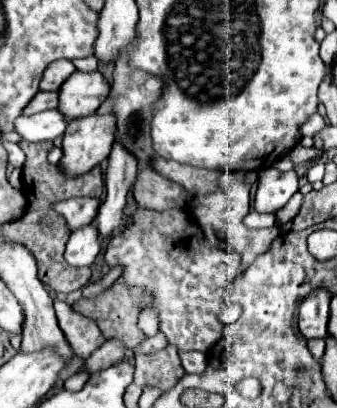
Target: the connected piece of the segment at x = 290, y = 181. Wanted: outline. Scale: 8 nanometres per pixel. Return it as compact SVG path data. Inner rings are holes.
M268 167L258 173L254 209L258 213L274 213L280 207L284 207L296 191L298 191L298 177L294 171L284 173L278 167Z

